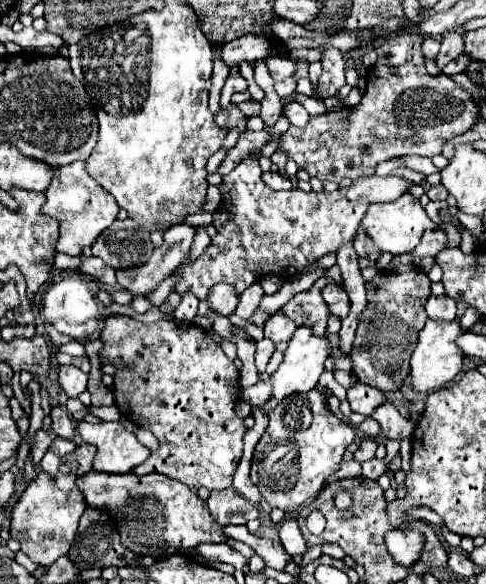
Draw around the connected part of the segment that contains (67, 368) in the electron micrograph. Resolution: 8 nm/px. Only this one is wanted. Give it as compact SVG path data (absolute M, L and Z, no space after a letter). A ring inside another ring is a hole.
M63 365L59 369L59 385L69 397L77 397L87 389L87 373L83 373L75 365Z

